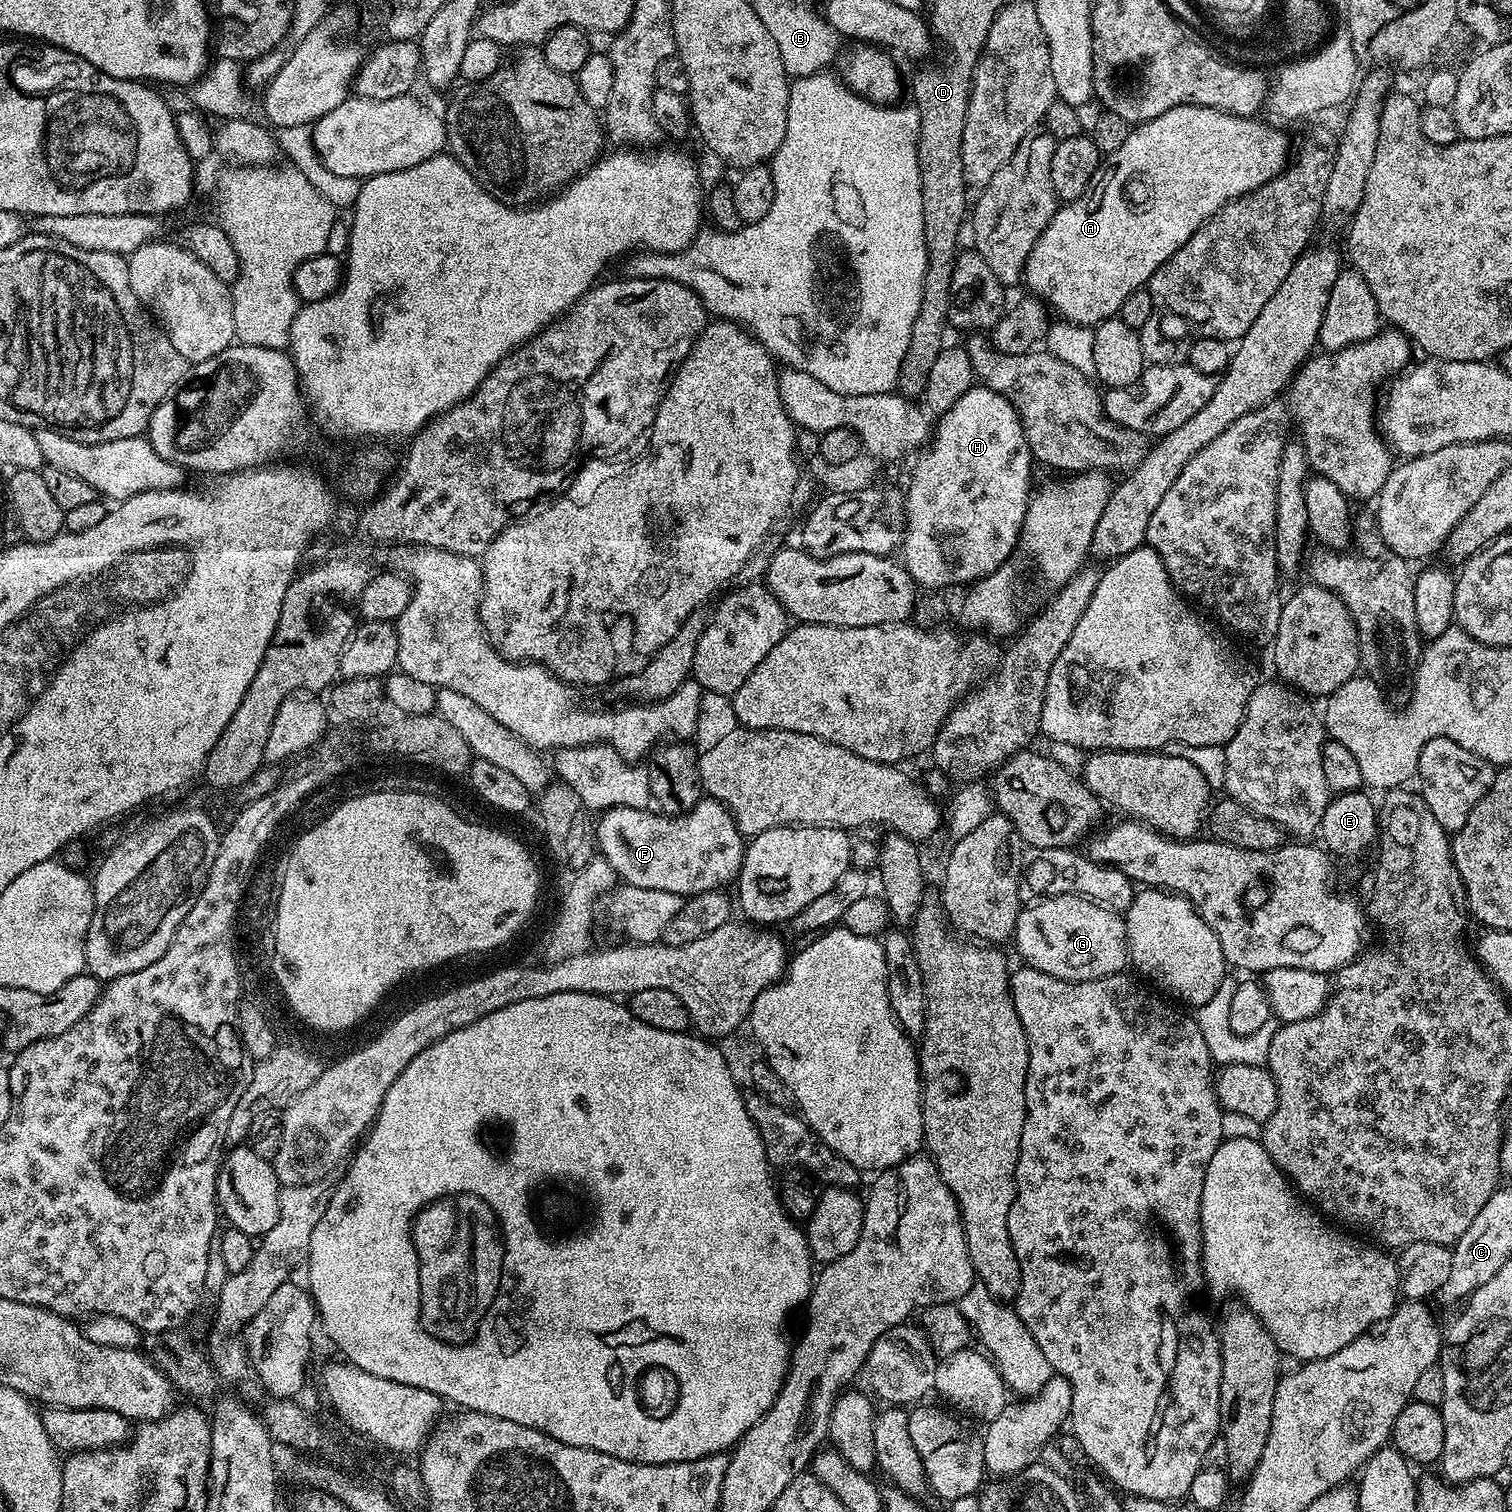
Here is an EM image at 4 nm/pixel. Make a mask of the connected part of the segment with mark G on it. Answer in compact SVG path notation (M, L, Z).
M1045 896L1025 907L1016 917L1014 945L1023 963L1029 968L1042 970L1059 980L1093 980L1114 976L1125 971L1128 959L1128 935L1121 913L1105 908L1086 896Z

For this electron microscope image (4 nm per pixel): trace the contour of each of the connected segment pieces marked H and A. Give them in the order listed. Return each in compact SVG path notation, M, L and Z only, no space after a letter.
M974 386L970 390L966 390L966 394L962 394L962 398L958 398L958 402L954 402L954 406L950 406L950 410L939 413L938 420L940 420L940 425L937 428L935 425L930 436L930 443L919 453L920 461L917 462L916 469L912 472L912 481L909 482L908 488L906 487L906 523L902 541L902 553L904 552L902 563L913 581L924 590L942 590L938 588L952 588L955 584L971 586L977 580L1001 571L1007 565L1004 563L1011 558L1012 551L1017 551L1028 502L1034 492L1034 487L1032 488L1032 468L1034 469L1032 451L1026 442L1024 427L1014 406L1010 406L1010 402L1006 398L1002 398L1002 394L983 386Z
M1183 104L1174 106L1174 110L1166 110L1166 114L1158 114L1158 118L1147 120L1145 124L1137 124L1129 131L1126 142L1118 146L1118 150L1107 153L1103 157L1102 163L1089 188L1081 196L1071 202L1064 202L1059 205L1050 218L1046 230L1034 244L1034 250L1030 252L1030 258L1024 267L1022 277L1023 287L1028 287L1027 291L1031 295L1045 301L1053 313L1056 312L1061 321L1069 324L1086 324L1095 326L1104 320L1113 319L1119 313L1122 302L1130 298L1130 294L1141 291L1147 285L1148 279L1168 261L1179 248L1188 241L1195 232L1200 229L1205 222L1214 214L1218 214L1232 200L1239 196L1250 194L1258 190L1266 182L1270 182L1275 176L1280 175L1290 163L1290 152L1288 156L1288 136L1280 128L1271 128L1268 124L1263 124L1260 118L1251 116L1235 116L1229 112L1223 112L1217 108L1203 108L1193 104Z

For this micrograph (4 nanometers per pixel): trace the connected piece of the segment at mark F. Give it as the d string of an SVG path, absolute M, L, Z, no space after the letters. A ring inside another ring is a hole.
M702 798L698 803L684 813L683 816L665 816L656 810L644 809L630 809L630 808L610 808L599 813L598 819L594 824L594 835L596 837L596 848L599 855L605 860L613 870L615 870L617 877L625 885L633 888L645 888L646 890L666 890L670 894L678 894L682 897L697 896L703 892L714 892L717 890L727 889L728 883L735 881L740 875L740 867L744 861L744 850L746 847L746 837L740 833L738 826L734 822L734 818L730 814L730 810L722 802L711 798Z

